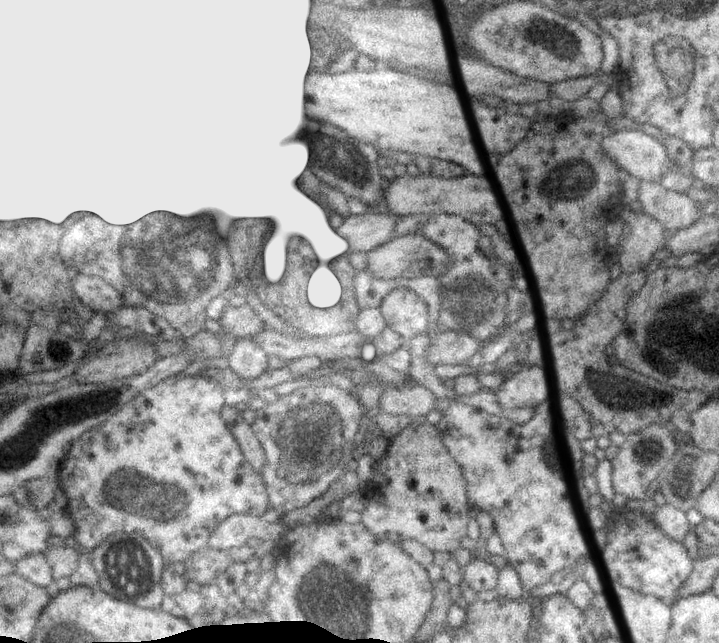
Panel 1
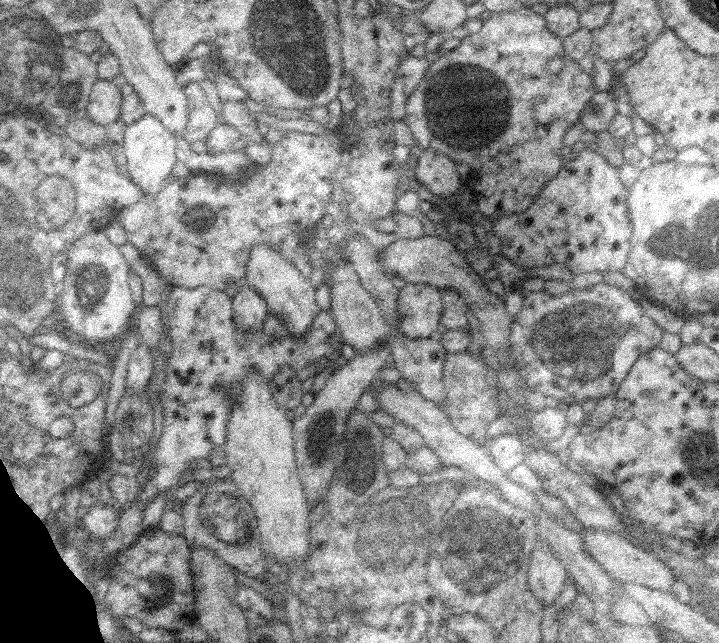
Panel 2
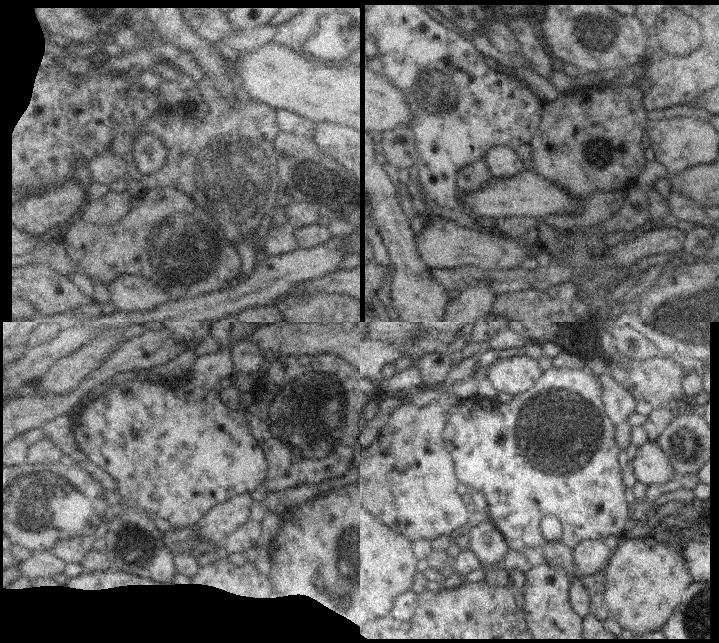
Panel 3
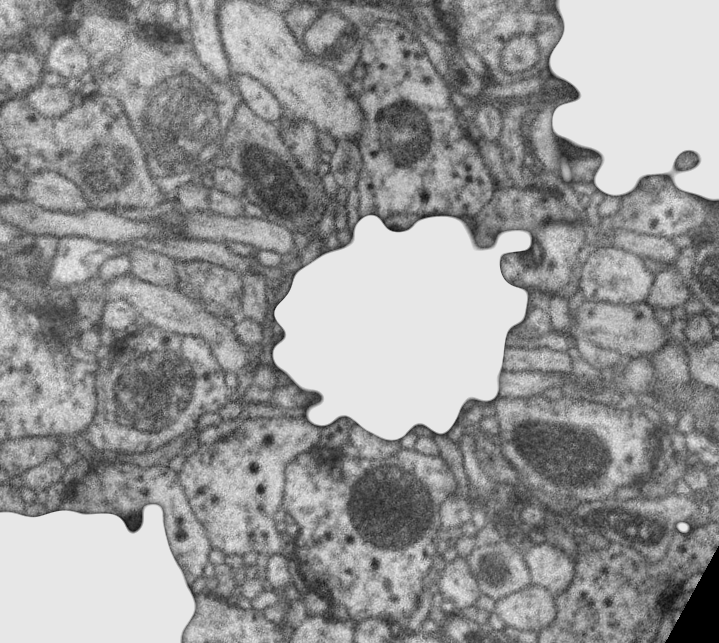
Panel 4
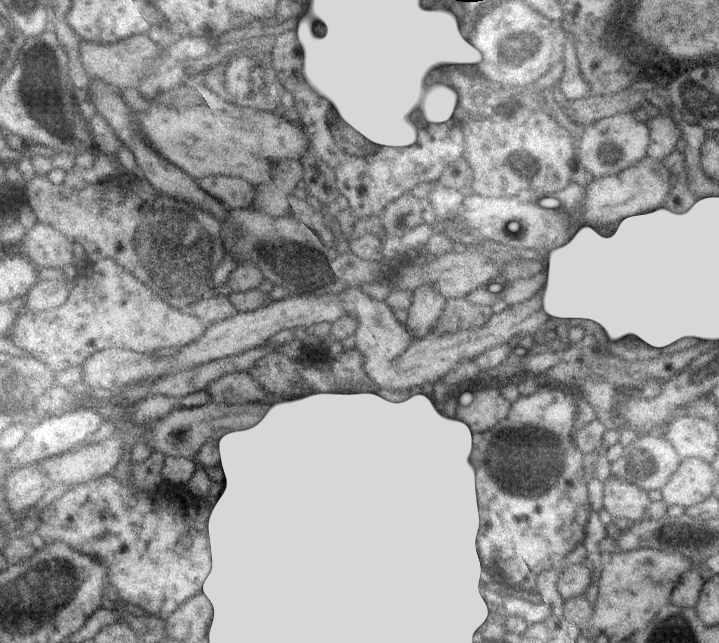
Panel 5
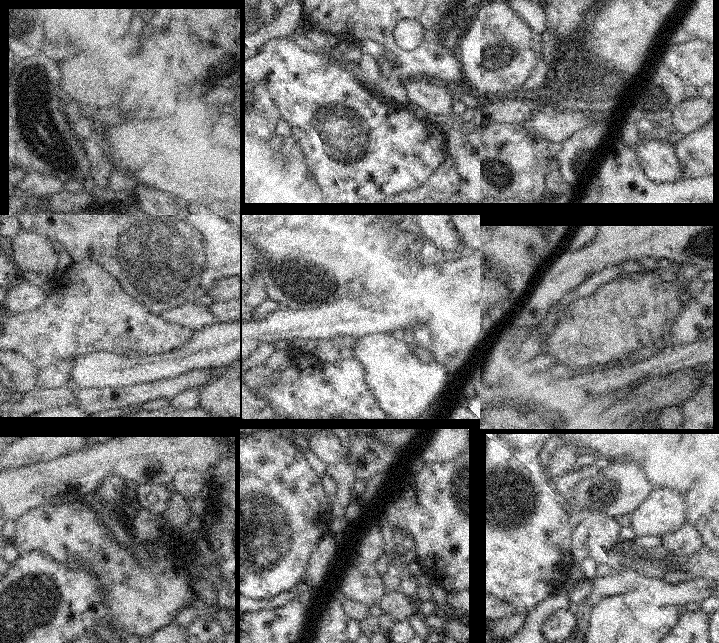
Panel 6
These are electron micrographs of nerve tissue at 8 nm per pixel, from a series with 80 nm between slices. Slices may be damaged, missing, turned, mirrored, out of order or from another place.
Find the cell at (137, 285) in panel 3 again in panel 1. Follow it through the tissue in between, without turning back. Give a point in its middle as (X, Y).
(96, 294)

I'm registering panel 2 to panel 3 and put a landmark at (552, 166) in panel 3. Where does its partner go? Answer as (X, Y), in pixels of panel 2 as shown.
(232, 254)

